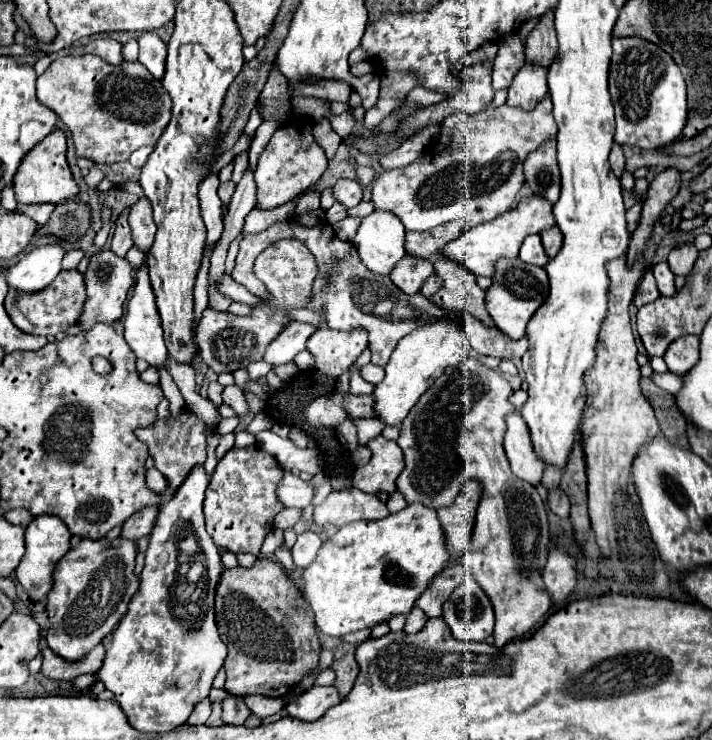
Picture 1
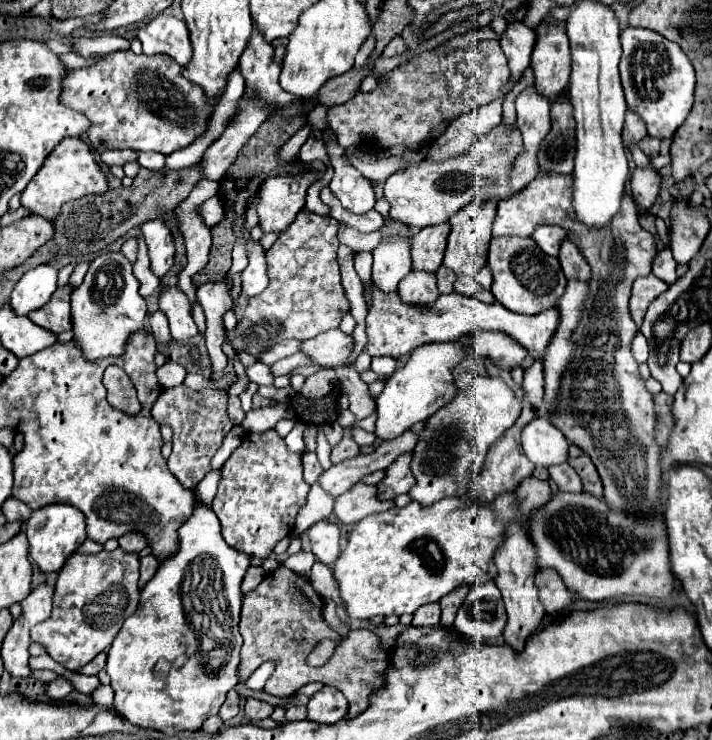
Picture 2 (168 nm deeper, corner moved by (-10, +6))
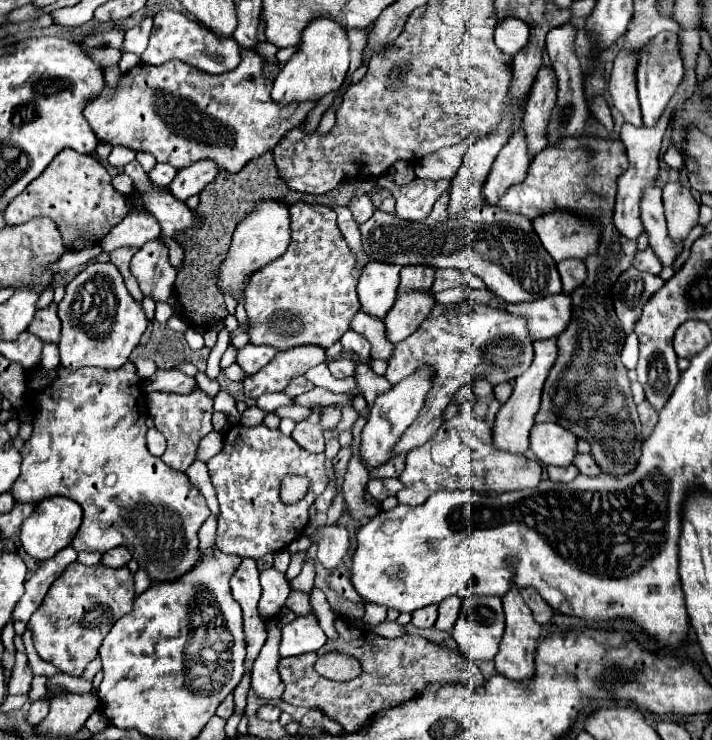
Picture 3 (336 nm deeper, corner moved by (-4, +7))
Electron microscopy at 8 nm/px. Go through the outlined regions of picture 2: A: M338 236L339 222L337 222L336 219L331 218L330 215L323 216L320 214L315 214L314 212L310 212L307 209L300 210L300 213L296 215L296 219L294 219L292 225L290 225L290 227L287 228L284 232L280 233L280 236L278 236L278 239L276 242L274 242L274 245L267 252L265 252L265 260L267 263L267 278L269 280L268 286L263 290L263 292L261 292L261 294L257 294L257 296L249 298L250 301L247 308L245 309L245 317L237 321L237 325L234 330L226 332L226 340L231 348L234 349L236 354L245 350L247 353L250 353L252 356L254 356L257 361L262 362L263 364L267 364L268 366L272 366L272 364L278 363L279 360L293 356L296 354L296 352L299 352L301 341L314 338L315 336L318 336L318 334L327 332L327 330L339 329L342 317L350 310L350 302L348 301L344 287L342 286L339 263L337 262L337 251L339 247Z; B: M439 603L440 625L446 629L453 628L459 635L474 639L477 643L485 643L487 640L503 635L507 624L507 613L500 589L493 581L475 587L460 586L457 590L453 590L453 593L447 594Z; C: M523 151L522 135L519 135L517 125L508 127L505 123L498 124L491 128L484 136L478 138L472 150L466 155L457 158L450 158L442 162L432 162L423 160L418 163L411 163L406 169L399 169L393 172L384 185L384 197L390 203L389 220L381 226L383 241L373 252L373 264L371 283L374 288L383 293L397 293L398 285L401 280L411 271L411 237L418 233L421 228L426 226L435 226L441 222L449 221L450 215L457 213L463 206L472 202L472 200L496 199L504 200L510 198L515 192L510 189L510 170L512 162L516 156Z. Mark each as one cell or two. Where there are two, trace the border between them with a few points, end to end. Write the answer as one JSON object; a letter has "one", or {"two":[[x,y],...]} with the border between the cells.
{"A":{"two":[[300,341],[295,338],[280,341],[264,349],[257,356],[257,359]]},"B":{"two":[[470,587],[464,601],[455,614],[452,622],[453,627]]},"C":{"two":[[389,219],[397,220],[404,224],[412,233]]}}

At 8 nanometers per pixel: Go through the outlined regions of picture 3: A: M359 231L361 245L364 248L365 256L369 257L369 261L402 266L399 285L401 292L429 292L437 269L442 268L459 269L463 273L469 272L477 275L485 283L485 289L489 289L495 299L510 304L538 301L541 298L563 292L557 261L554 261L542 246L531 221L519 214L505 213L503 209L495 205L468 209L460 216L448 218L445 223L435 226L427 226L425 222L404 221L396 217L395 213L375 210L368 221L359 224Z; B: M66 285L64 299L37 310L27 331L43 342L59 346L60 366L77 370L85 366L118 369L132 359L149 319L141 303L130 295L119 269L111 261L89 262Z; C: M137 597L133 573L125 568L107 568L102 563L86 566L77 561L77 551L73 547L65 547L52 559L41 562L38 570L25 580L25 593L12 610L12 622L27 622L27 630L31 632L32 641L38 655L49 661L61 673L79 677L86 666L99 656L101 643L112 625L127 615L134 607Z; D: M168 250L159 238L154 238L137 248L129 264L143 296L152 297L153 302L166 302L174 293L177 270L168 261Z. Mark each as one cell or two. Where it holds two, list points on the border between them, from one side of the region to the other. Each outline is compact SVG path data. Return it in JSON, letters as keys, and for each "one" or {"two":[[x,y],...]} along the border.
{"A":{"two":[[402,266],[406,264],[430,264],[437,268]]},"B":{"two":[[57,303],[56,312],[61,323],[57,344]]},"C":{"two":[[76,561],[74,560],[51,583],[27,622]]},"D":"one"}

